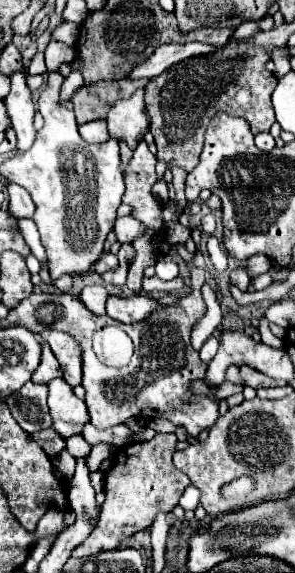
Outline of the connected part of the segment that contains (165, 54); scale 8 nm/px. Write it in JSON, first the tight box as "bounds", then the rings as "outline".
{"bounds":[131,43,223,79],"outline":[[[183,43],[183,45],[159,45],[157,51],[147,59],[147,63],[143,63],[141,67],[131,71],[131,79],[139,79],[139,77],[155,77],[161,75],[165,69],[169,69],[171,65],[183,61],[183,59],[191,59],[195,55],[211,55],[215,51],[221,51],[223,47],[215,47],[215,45],[207,45],[207,43]]]}

